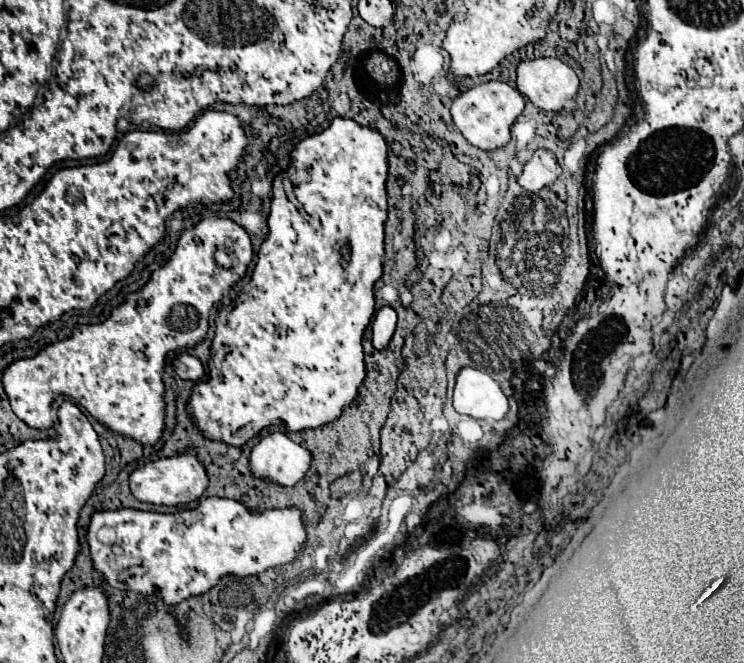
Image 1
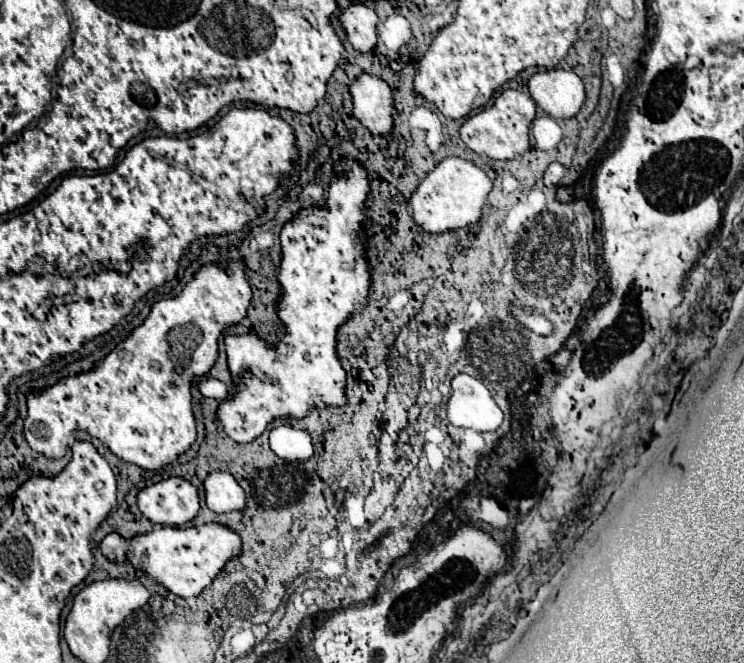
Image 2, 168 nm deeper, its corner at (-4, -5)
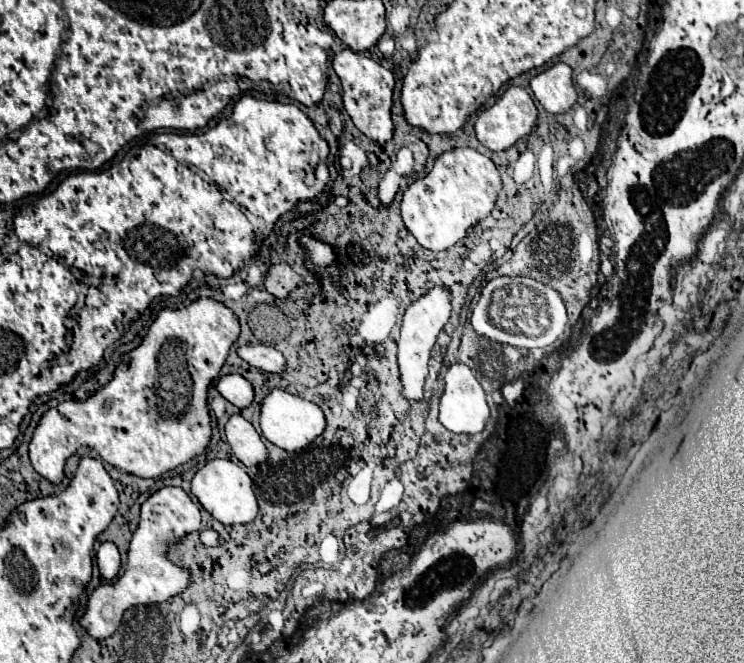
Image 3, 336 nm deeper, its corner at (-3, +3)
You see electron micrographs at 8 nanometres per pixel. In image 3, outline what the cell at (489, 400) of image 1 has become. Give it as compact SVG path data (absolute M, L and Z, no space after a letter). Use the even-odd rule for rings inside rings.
M462 363L452 365L446 373L446 389L440 397L440 417L438 417L438 421L452 433L474 435L474 433L480 433L484 429L488 417L490 417L490 407L486 403L484 389L480 387L476 377L472 375L470 367L462 365Z

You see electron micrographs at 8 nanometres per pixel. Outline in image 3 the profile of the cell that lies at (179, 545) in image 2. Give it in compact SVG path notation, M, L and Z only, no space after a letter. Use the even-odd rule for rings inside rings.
M102 543L96 553L96 563L100 569L100 575L106 581L112 581L118 575L120 569L120 553L114 543Z

